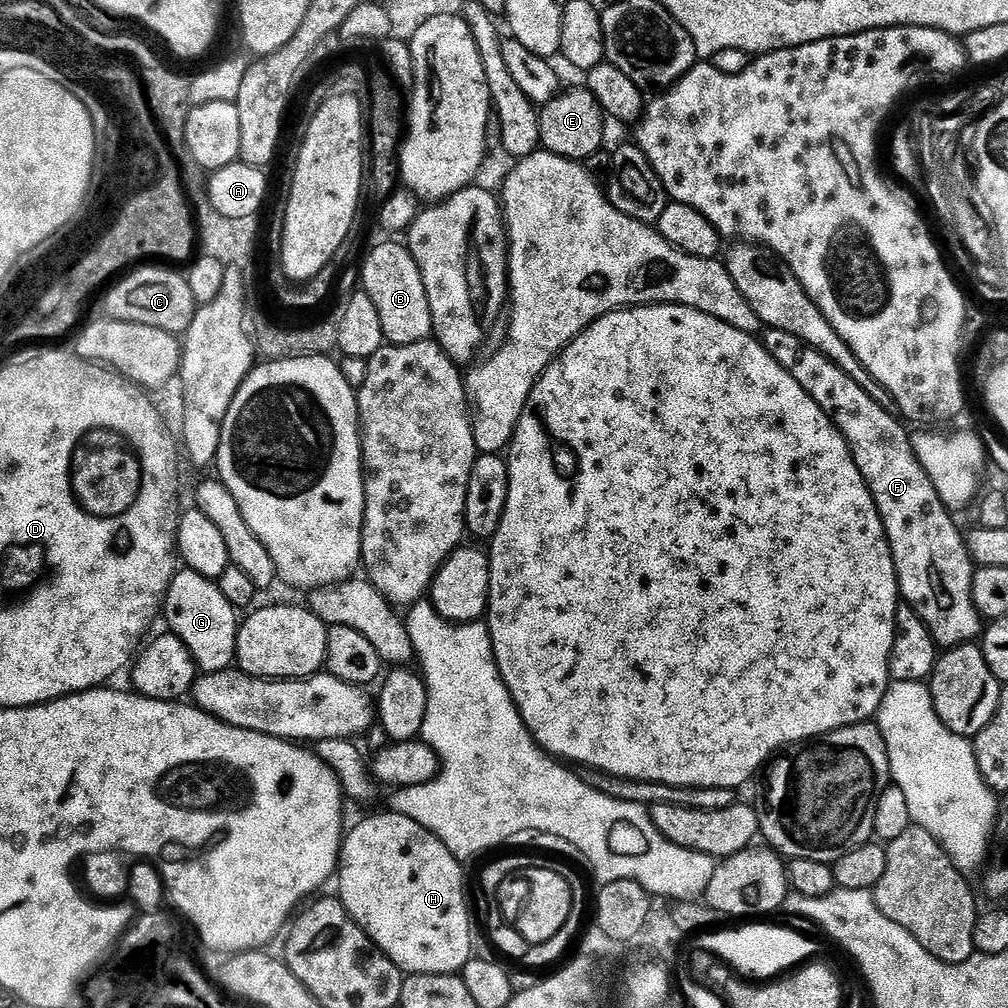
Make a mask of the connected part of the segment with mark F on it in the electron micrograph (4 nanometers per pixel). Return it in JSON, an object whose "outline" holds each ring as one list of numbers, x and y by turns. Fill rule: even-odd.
{"outline":[[768,328,763,333,762,343,768,349,768,353,794,377,798,386,802,386,802,390,806,390,806,394,810,394,810,398,814,398,814,402,818,402,818,406,822,406,822,410,831,416,832,423,848,443,854,462,880,511,888,535,888,545,894,558,903,603,910,605,918,614,918,618,922,618,922,622,941,649,947,650,956,648,959,644,973,643,982,632,982,617,972,601,974,561,968,552,965,537,952,521,953,513,942,502,942,498,938,498,934,482,930,482,926,470,922,470,914,454,909,429,904,429,905,425,895,415,887,413,878,402,874,402,873,398,850,378,850,374,844,373,830,358,804,344,794,334,787,333,786,330]]}

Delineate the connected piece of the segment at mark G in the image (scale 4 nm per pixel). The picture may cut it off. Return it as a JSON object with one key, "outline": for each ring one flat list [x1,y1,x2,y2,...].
{"outline":[[185,567,177,571,175,578,170,582,168,593,164,595,163,619,168,619,171,635,176,636,190,650,196,660,197,669,201,673,226,671,236,664,236,635,240,629,238,610,226,602,226,594,222,594,219,583,207,580,202,574]]}

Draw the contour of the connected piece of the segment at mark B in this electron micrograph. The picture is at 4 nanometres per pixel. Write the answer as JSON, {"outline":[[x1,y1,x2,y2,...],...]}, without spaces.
{"outline":[[403,243,380,244,364,260,359,269,362,291,378,306,378,318,382,318,382,330,388,344,413,344,432,336,430,298,426,298,426,286,418,270,418,262]]}

